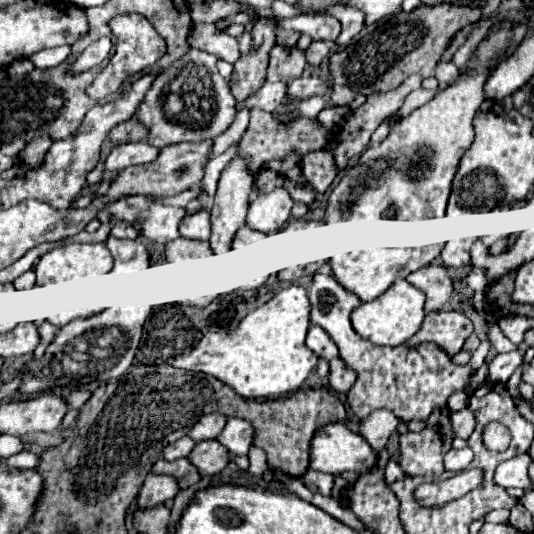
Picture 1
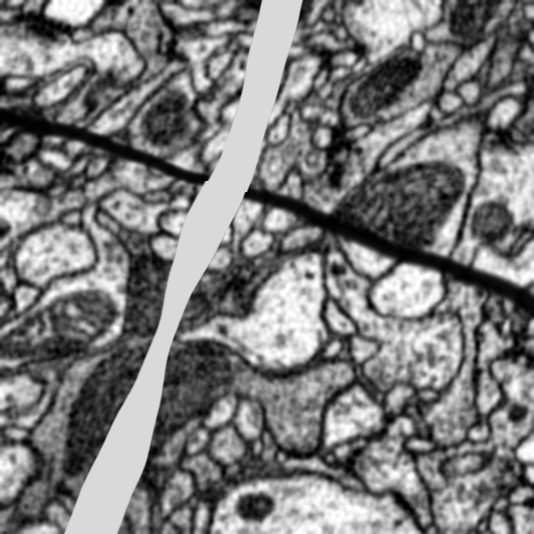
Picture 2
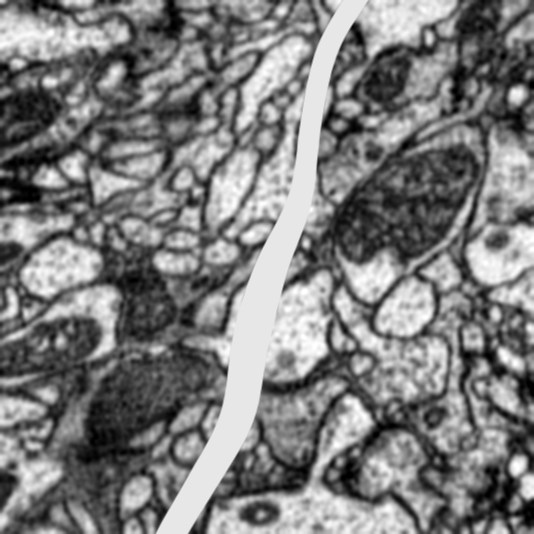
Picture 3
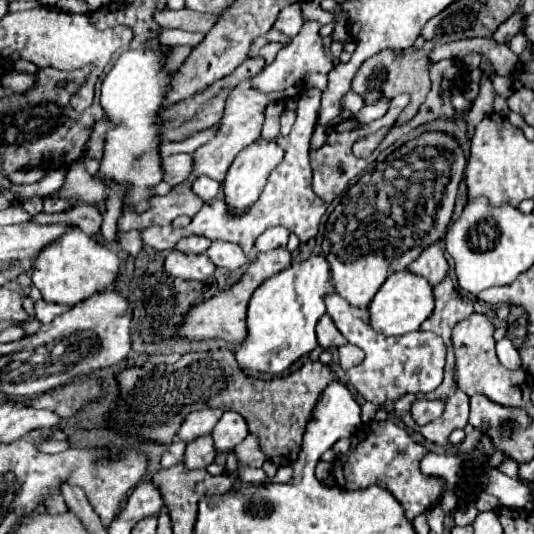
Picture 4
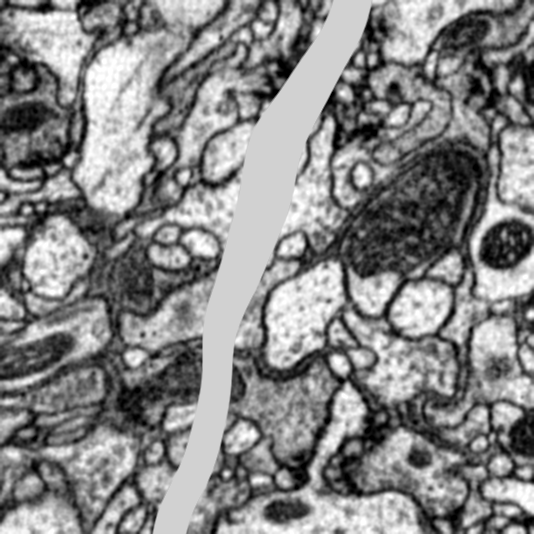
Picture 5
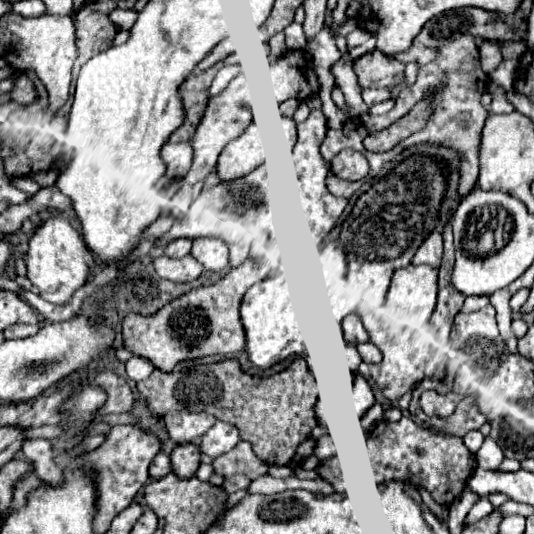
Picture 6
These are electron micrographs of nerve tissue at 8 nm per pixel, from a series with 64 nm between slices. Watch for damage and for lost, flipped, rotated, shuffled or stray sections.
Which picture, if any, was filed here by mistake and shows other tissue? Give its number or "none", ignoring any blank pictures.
none

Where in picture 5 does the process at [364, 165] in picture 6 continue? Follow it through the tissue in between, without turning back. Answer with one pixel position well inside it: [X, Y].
[362, 177]

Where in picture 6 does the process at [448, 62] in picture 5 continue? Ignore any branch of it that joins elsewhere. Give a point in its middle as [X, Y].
[422, 56]

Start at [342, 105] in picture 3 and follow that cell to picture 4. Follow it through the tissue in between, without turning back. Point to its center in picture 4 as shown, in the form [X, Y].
[350, 103]

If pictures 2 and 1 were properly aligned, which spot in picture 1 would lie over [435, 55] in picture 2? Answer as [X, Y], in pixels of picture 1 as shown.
[433, 24]

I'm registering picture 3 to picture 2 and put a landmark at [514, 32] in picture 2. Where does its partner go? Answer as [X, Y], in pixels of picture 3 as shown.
[530, 20]

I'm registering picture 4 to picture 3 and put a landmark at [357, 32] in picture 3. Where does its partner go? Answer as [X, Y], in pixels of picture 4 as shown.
[348, 29]

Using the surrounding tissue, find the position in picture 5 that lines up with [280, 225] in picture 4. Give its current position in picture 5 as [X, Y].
[298, 231]

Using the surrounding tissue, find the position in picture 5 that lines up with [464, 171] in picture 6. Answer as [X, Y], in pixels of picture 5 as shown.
[481, 186]

